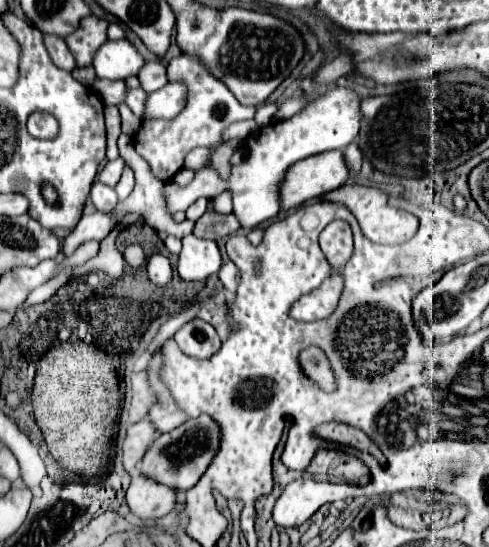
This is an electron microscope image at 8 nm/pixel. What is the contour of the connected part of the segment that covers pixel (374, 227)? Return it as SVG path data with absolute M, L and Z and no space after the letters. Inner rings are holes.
M352 184L352 186L342 186L340 190L336 190L332 194L326 194L324 200L346 204L350 208L350 212L356 216L362 232L372 242L378 242L378 244L402 244L402 242L410 240L416 234L420 222L418 222L418 218L414 214L390 206L388 198L390 198L388 192L384 192L380 188L366 188L366 186Z

